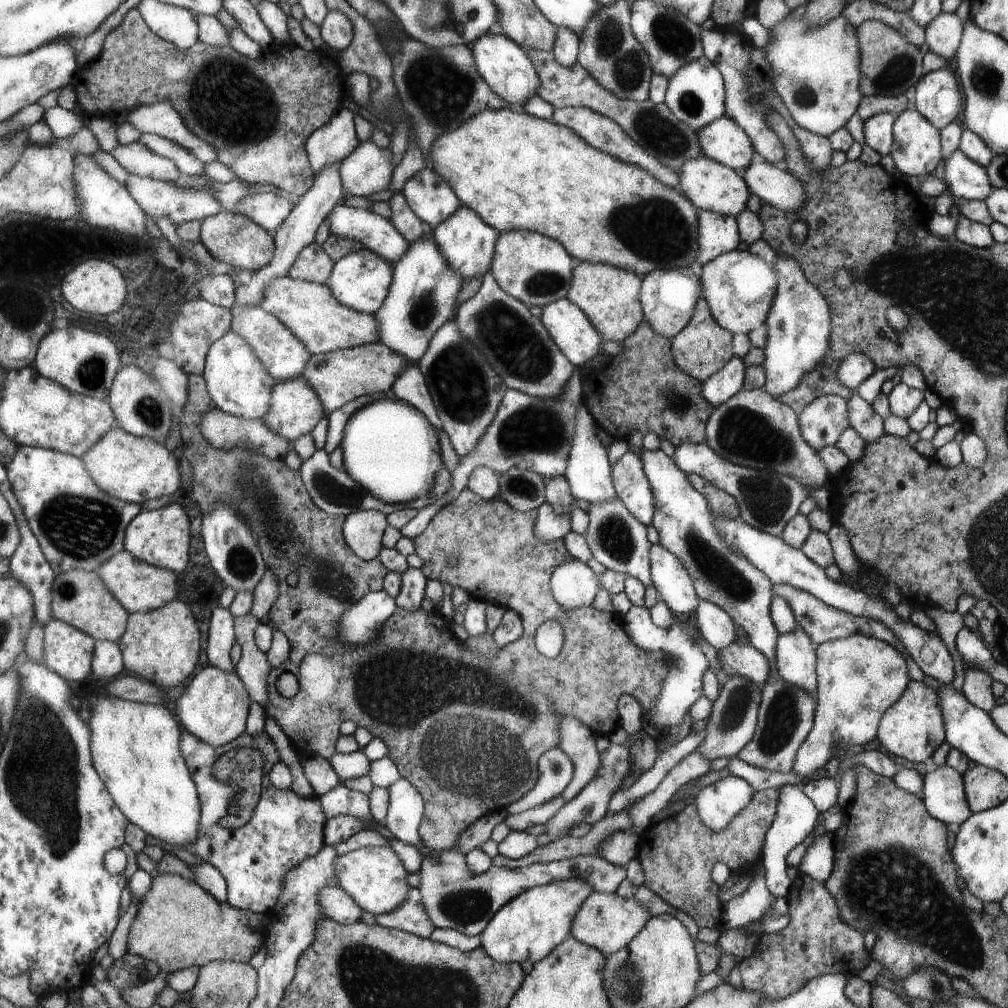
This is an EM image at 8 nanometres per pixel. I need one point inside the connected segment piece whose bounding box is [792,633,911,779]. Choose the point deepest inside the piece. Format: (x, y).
(859, 677)

